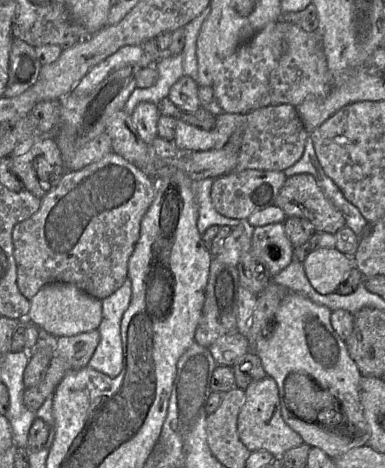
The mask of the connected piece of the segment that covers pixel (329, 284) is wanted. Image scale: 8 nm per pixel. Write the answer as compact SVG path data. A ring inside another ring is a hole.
M317 248L303 261L303 267L312 286L321 294L330 294L337 291L341 283L347 280L352 269L356 268L353 257L347 256L334 248Z

